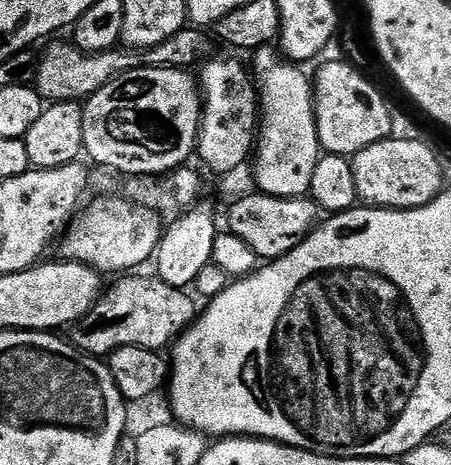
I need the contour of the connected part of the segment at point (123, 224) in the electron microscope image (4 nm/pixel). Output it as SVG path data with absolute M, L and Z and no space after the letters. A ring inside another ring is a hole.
M105 197L102 201L93 202L90 200L78 212L63 234L64 260L91 265L107 275L121 275L136 270L133 269L136 265L143 264L148 257L150 260L156 254L163 232L162 218L148 205L139 205L122 197Z

